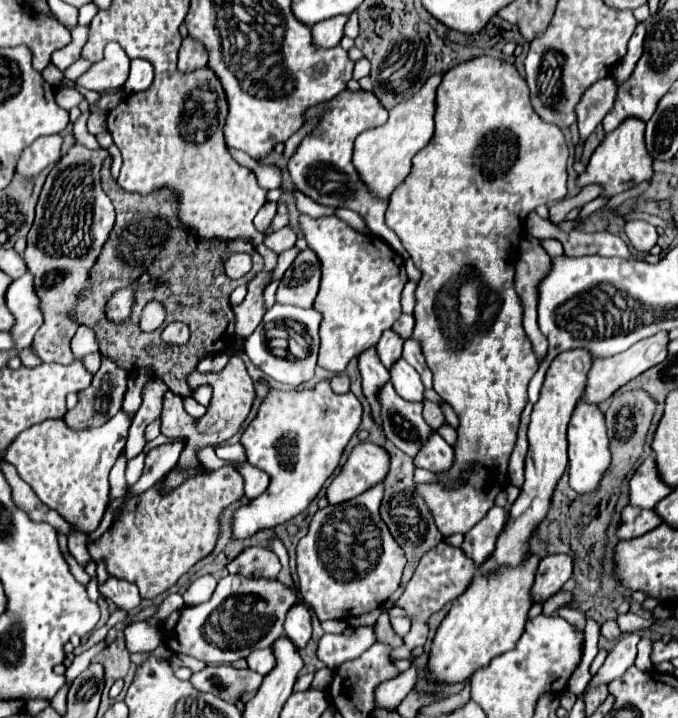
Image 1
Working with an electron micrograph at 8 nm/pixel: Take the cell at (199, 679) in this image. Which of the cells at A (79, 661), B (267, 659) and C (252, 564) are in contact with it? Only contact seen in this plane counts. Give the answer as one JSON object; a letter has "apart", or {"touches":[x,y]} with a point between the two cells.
{"A":"apart","B":{"touches":[256,672]},"C":"apart"}

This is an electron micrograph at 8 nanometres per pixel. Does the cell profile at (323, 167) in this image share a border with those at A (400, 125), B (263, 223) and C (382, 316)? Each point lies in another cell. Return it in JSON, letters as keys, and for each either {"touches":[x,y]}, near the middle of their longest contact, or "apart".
{"A":{"touches":[354,164]},"B":"apart","C":{"touches":[388,245]}}

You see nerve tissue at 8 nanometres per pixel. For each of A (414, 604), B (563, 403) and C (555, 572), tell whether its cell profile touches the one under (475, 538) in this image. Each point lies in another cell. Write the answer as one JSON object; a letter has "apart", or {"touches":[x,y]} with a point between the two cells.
{"A":{"touches":[469,557]},"B":{"touches":[495,543]},"C":"apart"}

